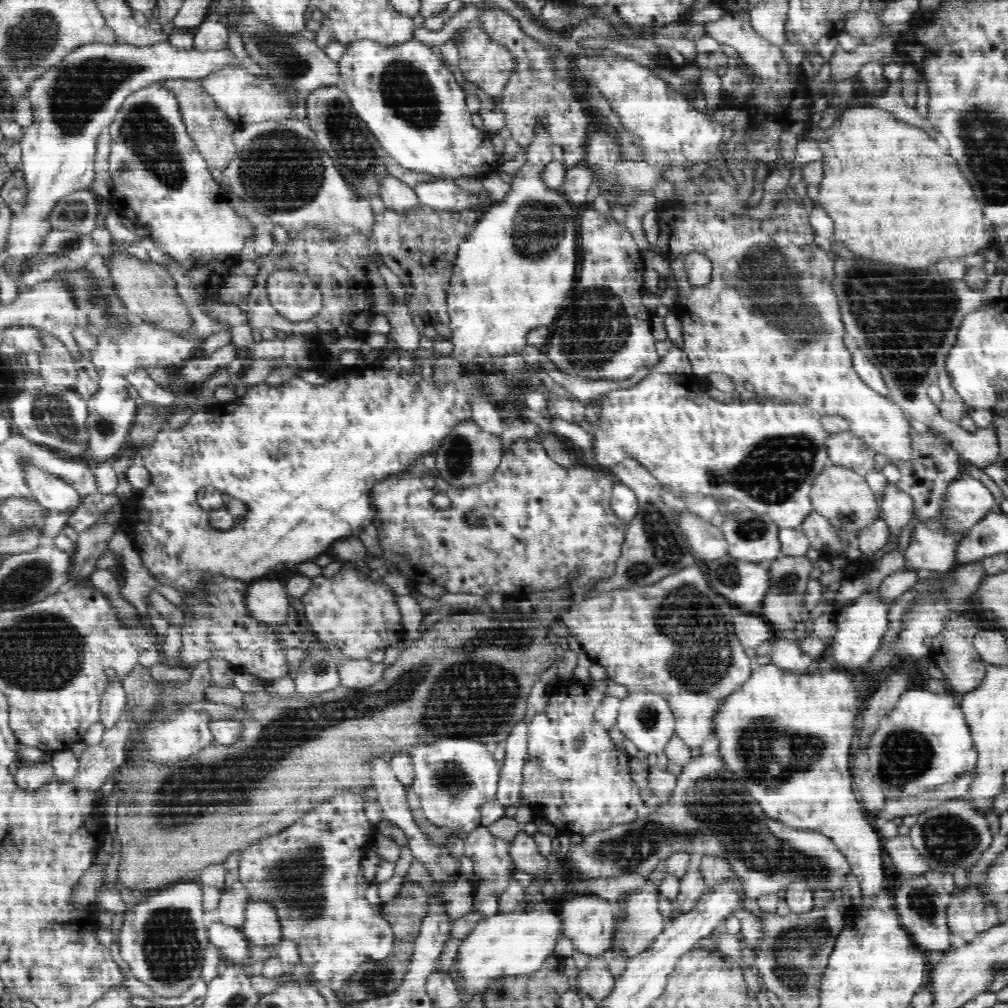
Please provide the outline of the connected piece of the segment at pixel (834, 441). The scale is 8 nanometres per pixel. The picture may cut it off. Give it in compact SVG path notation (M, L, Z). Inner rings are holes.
M850 431L831 434L825 447L834 465L850 468L862 476L872 472L876 453Z

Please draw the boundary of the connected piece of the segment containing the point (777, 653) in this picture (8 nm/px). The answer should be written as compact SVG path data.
M778 640L770 652L772 661L777 668L785 672L805 673L815 658L802 652L799 644L794 644L790 640Z

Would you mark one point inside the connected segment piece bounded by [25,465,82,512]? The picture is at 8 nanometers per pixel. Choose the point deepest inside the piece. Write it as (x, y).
(55, 494)

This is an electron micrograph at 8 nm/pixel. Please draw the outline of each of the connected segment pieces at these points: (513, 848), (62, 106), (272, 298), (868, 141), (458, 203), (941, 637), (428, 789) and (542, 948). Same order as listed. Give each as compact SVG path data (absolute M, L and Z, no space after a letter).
M519 832L509 844L509 857L519 871L549 876L548 860L538 854L534 839L526 832Z
M94 42L90 45L80 46L73 53L63 58L57 66L39 76L31 84L27 94L32 103L33 122L23 129L20 146L22 151L20 173L27 183L26 206L12 213L12 224L9 230L8 264L4 265L11 280L16 280L21 275L21 266L33 257L41 248L42 241L49 235L49 214L57 202L67 194L78 190L89 189L95 178L94 156L96 156L96 140L104 126L114 122L120 108L129 94L146 88L150 84L166 81L168 79L198 79L202 80L214 72L227 67L240 67L240 60L229 49L220 51L200 52L198 50L178 50L166 42L158 42L151 46L133 46L127 43L102 43Z
M296 271L272 273L265 288L274 316L292 323L312 321L322 308L316 283Z
M858 102L856 107L839 115L826 139L820 141L820 146L824 153L824 180L816 192L816 202L820 202L819 205L824 206L828 216L834 220L836 238L852 252L870 260L926 268L944 258L982 252L990 238L994 238L985 217L982 218L983 210L974 198L972 186L962 176L954 158L948 156L926 132L896 120L890 112L875 108L868 102Z
M436 180L436 182L422 182L414 186L415 193L422 205L428 205L436 210L464 210L464 208L478 209L478 196L466 194L458 186L454 186L448 180Z
M977 613L962 617L953 617L946 620L944 630L932 638L930 660L940 667L943 676L947 678L951 689L963 693L970 692L980 686L982 679L985 677L988 664L981 660L978 651L974 648L974 634L982 629L982 619Z
M442 738L432 744L424 743L424 746L410 746L408 753L412 757L414 780L411 784L416 796L419 797L422 812L428 822L443 829L462 829L470 832L480 826L480 808L486 802L492 802L497 798L497 784L500 780L500 766L492 755L493 748L486 750L486 744L480 744L476 740L466 738Z
M550 901L539 902L537 907L522 912L498 913L480 920L474 930L464 937L458 953L460 974L468 992L482 992L498 976L520 976L540 970L548 956L554 955L556 942L562 934L558 909Z

